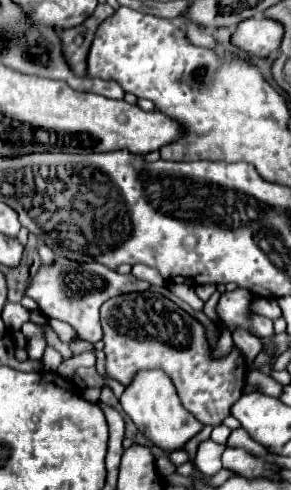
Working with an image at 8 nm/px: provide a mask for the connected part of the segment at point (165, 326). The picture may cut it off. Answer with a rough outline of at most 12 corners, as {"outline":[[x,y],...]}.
{"outline":[[152,290],[102,304],[106,368],[162,368],[218,426],[246,386],[240,350],[212,360],[204,326]]}

